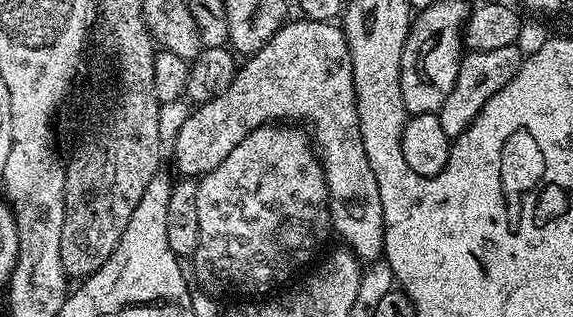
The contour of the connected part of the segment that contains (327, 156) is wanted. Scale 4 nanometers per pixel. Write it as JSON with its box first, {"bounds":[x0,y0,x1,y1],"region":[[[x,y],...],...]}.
{"bounds":[172,16,384,264],"region":[[[305,16],[299,19],[299,22],[287,21],[267,40],[264,48],[249,55],[220,96],[191,109],[184,128],[172,140],[178,160],[177,173],[201,176],[212,172],[256,128],[277,120],[308,118],[314,125],[312,134],[320,149],[326,187],[330,190],[333,233],[346,241],[345,249],[355,258],[373,264],[384,254],[384,208],[380,204],[376,172],[372,172],[368,152],[364,152],[346,35],[341,25],[333,21],[311,22]]]}

